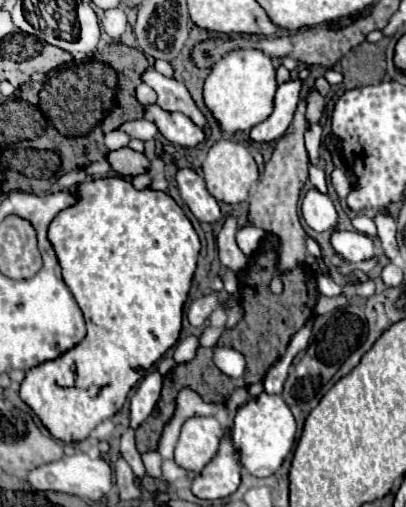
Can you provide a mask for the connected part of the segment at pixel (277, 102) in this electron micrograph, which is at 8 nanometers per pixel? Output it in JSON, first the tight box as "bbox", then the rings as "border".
{"bbox":[249,68,310,143],"border":[[[310,68],[299,71],[297,79],[291,79],[283,85],[277,87],[275,99],[273,99],[273,113],[259,125],[255,125],[249,133],[249,137],[257,143],[265,143],[265,141],[275,141],[279,139],[287,127],[293,121],[293,113],[299,101],[299,93],[301,93],[301,81],[306,79],[310,73]]]}

